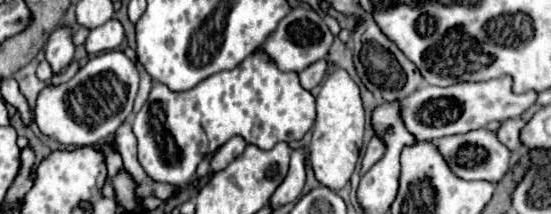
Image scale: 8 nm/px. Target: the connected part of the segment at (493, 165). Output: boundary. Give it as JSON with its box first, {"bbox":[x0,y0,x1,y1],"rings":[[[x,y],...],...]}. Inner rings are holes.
{"bbox":[437,130,511,184],"rings":[[[473,130],[457,136],[445,136],[437,140],[437,148],[445,158],[445,162],[449,164],[449,168],[463,180],[487,180],[497,184],[509,170],[511,152],[509,148],[505,148],[505,144],[497,140],[495,132],[489,130]]]}

